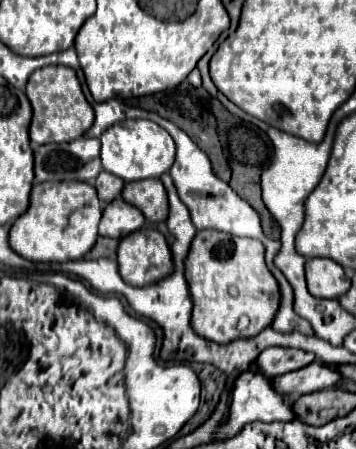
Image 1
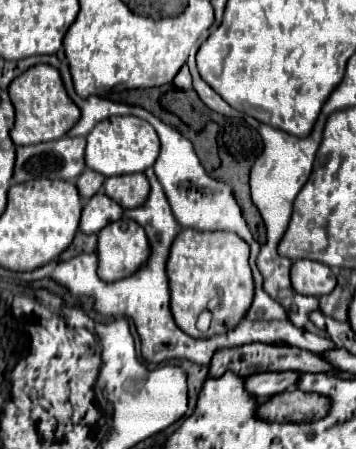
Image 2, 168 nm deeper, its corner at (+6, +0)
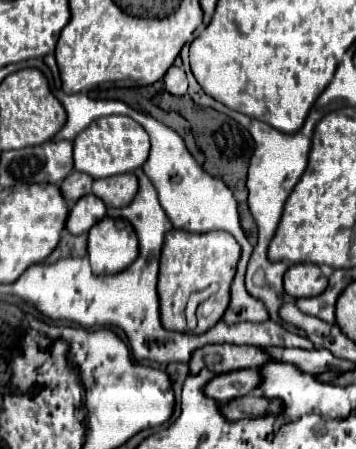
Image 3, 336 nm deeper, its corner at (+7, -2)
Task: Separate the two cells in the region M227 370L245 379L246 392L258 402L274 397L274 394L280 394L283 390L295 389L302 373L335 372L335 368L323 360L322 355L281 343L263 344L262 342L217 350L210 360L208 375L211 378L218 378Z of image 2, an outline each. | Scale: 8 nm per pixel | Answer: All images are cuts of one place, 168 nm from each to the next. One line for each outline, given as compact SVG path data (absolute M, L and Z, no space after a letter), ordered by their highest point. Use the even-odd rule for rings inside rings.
M251 342L243 346L217 350L210 360L208 375L211 378L218 378L221 374L228 371L234 372L240 378L247 378L252 374L262 372L335 372L335 368L329 362L322 359L322 355L307 352L294 346L287 346L281 343L263 344L262 342Z
M291 371L262 372L245 378L244 388L254 400L261 402L283 390L295 389L299 377L299 373Z

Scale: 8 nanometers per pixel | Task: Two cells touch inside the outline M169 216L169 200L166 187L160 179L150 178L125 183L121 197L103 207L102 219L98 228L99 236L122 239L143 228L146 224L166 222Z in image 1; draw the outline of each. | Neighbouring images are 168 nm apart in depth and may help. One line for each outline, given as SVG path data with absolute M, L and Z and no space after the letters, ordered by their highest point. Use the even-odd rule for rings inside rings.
M150 178L125 183L121 197L144 214L147 224L168 220L168 194L160 179Z
M119 197L103 207L98 232L99 236L122 239L127 234L137 232L146 224L144 214L136 206Z

